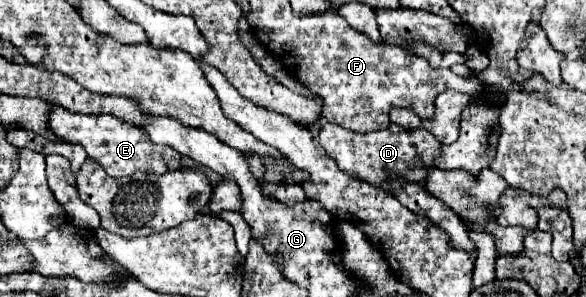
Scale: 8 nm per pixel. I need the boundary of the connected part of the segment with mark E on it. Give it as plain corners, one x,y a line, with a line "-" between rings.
51,106
47,128
61,140
69,144
79,144
85,148
87,156
101,164
105,172
113,178
119,176
131,176
135,172
153,172
153,174
165,174
171,170
177,170
181,166
181,156
171,146
153,144
149,136
137,128
131,126
115,116
87,116
87,114
73,114
69,110
63,110
61,106

